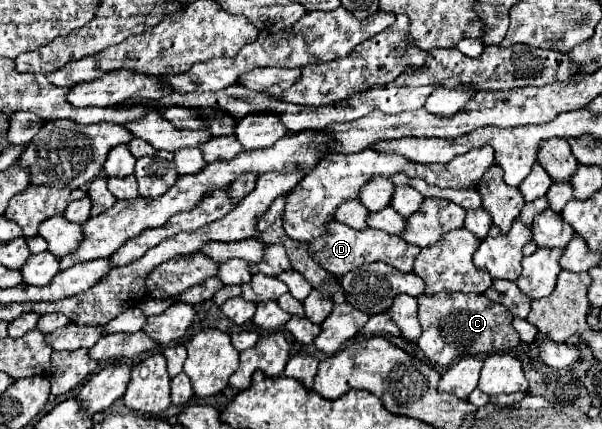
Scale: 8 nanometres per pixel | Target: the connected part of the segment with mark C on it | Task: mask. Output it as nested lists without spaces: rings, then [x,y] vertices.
[[[450,293],[450,295],[420,295],[418,297],[418,319],[422,325],[422,335],[418,347],[438,367],[450,367],[462,357],[488,355],[512,349],[520,343],[518,331],[512,327],[512,313],[476,293]]]

